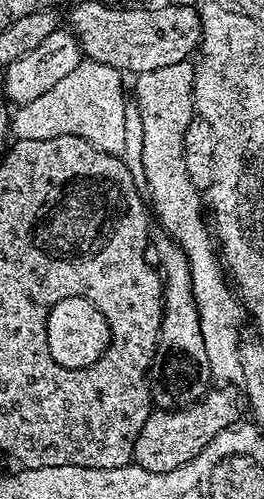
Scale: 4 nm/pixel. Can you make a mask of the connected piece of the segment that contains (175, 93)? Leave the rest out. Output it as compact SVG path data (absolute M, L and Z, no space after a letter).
M189 60L176 63L172 67L160 67L158 71L144 71L133 78L134 93L132 89L133 104L138 105L141 122L144 123L144 173L148 188L148 197L152 202L153 216L162 223L165 232L184 251L184 255L190 264L192 275L192 293L198 304L200 315L200 329L204 335L204 351L208 351L208 363L210 364L210 375L218 383L241 382L242 371L240 369L240 336L238 328L242 325L244 309L236 296L235 290L228 284L227 276L224 274L223 266L220 264L219 254L216 252L216 241L212 236L212 229L206 226L208 217L202 214L204 209L204 197L198 194L199 186L190 177L184 163L184 139L186 130L192 125L192 86L194 84L194 65Z

